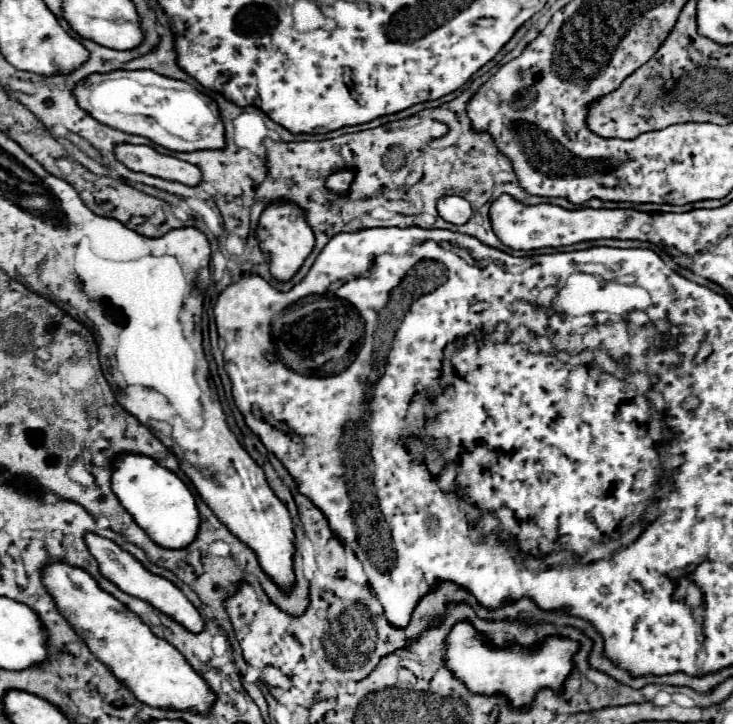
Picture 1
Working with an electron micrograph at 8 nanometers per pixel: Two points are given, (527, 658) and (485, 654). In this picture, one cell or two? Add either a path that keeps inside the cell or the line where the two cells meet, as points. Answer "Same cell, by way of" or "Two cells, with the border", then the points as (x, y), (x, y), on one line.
Same cell, by way of (506, 658)

